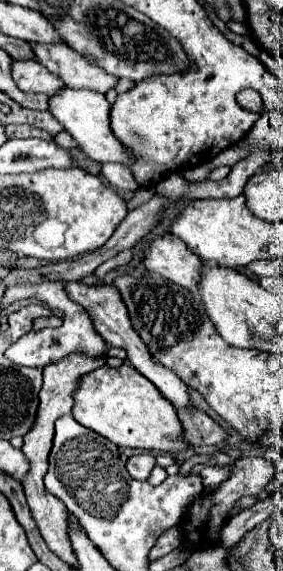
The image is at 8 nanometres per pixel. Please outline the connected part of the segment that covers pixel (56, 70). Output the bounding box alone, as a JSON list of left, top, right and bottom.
[31,44,119,94]

